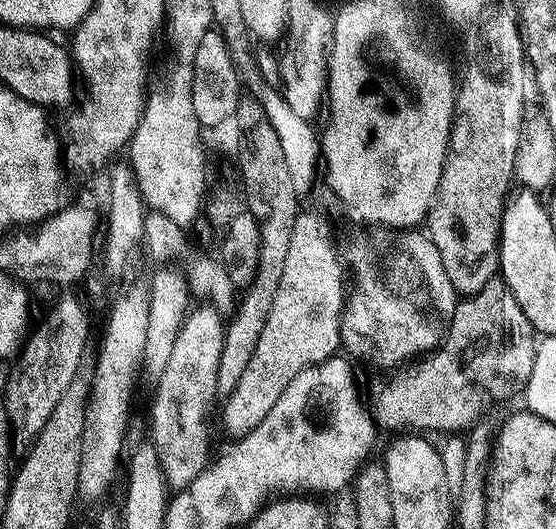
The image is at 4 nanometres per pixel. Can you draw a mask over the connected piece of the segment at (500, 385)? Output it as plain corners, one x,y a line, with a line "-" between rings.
502,280
488,282
486,288
482,288
477,294
473,294
465,297
463,300
457,301
456,311
450,320
448,330
444,334
444,339
442,339
440,345
437,346
435,350
431,351
427,356
421,357
419,360
412,360
407,364
401,365
395,372
389,373
392,375
390,375
385,382
376,382
373,384
372,402
370,398
370,414
381,431
396,430
392,432
428,432
424,430
437,430
437,432
440,433
440,436
447,435
449,432
467,431
491,411
488,409
490,409
495,402
504,402
507,398
514,397
515,394
517,397
517,395
523,391
524,387
528,384
530,372
534,368
534,356
536,355
537,345
538,335
536,331
533,330
530,320
526,320
526,312
522,312
522,308
518,308
518,300
514,300
510,288

